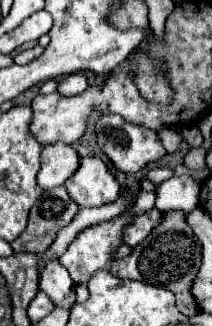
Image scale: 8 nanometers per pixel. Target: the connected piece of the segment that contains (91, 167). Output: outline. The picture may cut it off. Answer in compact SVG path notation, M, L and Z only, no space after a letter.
M95 155L83 157L79 169L65 181L65 187L79 207L101 207L119 197L119 183L109 167Z

